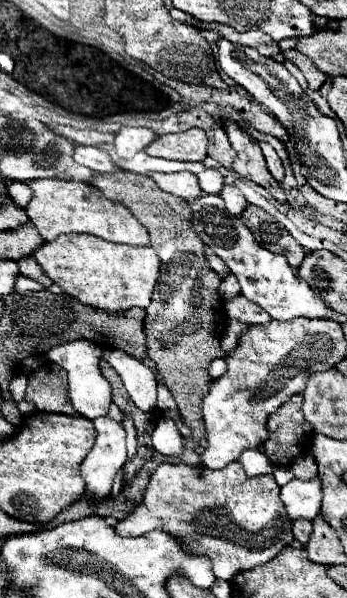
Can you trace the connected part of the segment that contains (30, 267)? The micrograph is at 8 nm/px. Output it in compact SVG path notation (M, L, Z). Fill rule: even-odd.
M32 255L22 257L22 259L18 261L18 265L20 265L20 273L22 273L22 275L26 275L26 277L38 281L38 283L42 283L44 287L50 287L50 285L52 285L52 279L48 279L48 275L44 275L42 267L38 265L38 261L36 261Z

